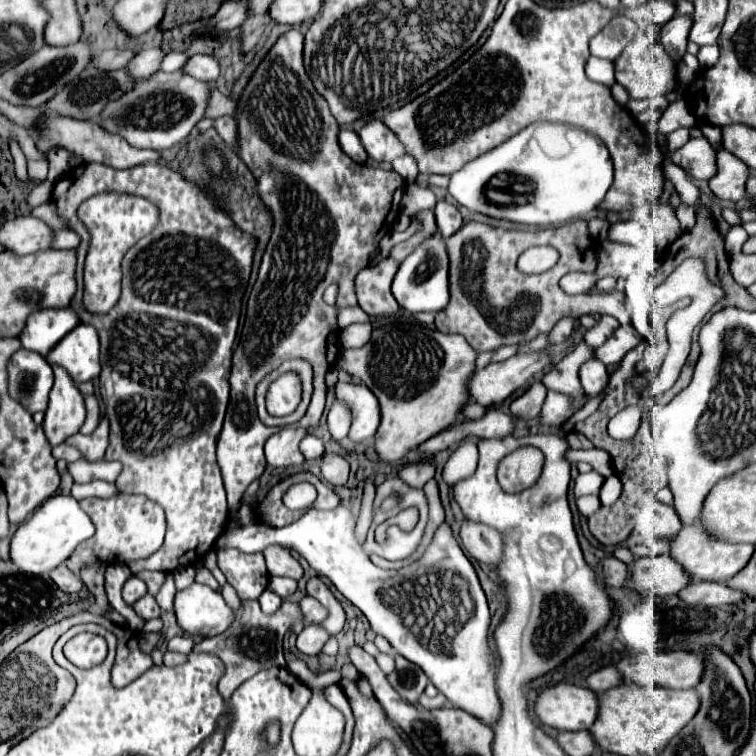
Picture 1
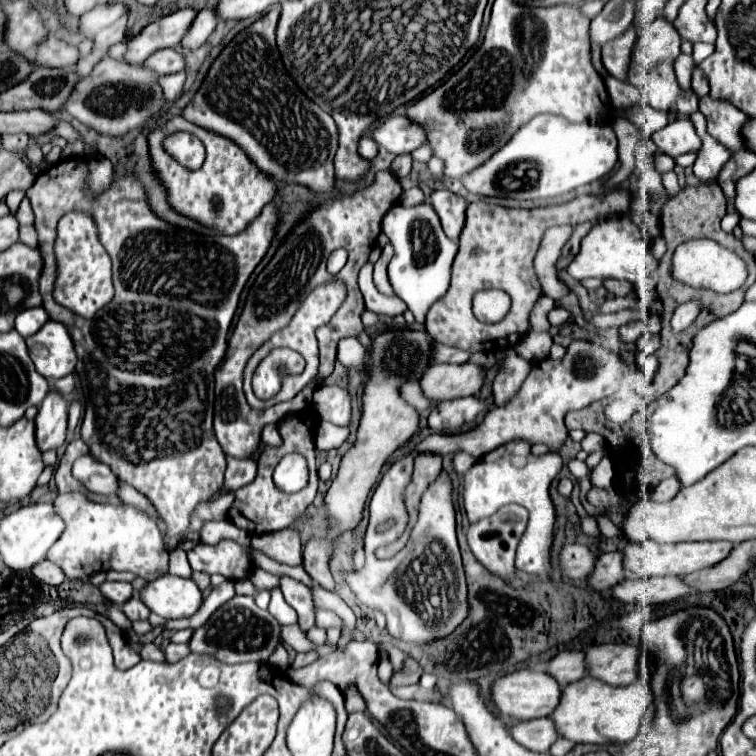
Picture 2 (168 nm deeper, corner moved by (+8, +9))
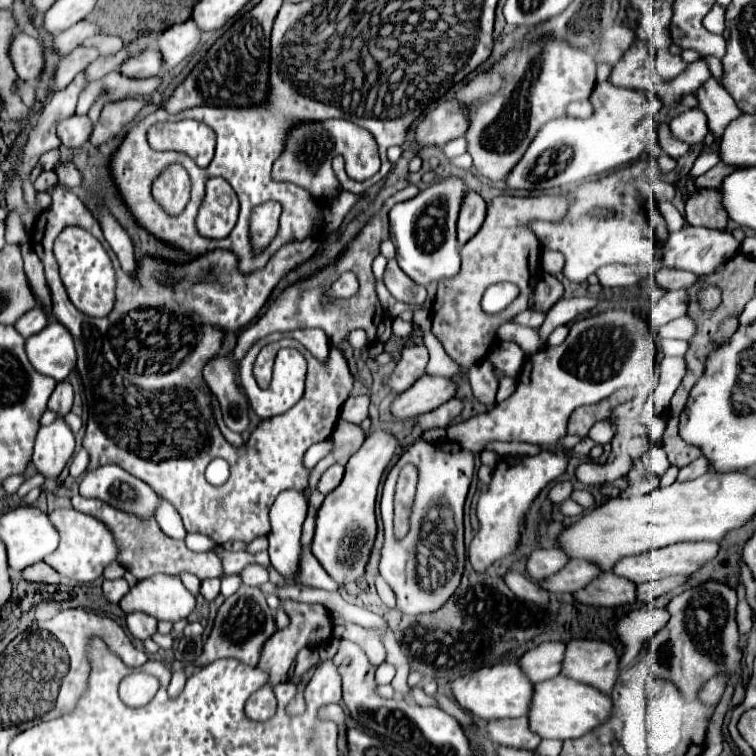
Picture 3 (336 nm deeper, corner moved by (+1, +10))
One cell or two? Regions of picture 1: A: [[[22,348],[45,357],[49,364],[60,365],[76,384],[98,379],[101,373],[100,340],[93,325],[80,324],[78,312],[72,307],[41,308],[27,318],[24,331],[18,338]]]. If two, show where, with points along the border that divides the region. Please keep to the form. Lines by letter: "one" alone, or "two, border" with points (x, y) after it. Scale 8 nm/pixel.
A: two, border (80, 324), (77, 324), (70, 330), (44, 356)

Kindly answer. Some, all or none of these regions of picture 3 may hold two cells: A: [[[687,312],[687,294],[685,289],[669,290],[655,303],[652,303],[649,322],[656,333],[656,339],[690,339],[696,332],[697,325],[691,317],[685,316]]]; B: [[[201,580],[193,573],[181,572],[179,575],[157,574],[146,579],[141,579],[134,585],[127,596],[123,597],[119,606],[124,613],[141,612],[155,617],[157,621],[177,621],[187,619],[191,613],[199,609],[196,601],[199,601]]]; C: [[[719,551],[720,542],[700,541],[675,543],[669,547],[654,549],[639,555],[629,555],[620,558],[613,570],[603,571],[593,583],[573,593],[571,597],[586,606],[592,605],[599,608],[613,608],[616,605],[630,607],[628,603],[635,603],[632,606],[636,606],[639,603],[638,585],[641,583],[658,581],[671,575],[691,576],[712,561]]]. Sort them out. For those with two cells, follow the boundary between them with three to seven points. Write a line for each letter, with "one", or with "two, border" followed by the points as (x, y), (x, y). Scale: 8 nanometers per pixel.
A: two, border (684, 316), (672, 318), (656, 332)
B: two, border (179, 575), (181, 582), (198, 597)
C: two, border (612, 571), (628, 578), (637, 585)

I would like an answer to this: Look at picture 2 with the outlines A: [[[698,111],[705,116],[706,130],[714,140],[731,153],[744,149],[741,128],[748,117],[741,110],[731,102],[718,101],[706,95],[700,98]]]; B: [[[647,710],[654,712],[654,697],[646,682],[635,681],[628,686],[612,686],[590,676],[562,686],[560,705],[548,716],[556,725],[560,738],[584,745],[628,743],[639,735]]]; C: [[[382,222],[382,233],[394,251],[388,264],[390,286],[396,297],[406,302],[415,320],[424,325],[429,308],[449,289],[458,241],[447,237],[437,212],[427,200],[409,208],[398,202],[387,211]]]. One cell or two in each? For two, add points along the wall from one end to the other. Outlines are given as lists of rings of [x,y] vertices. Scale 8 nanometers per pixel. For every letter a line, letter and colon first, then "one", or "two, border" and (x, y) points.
A: one
B: one
C: one

